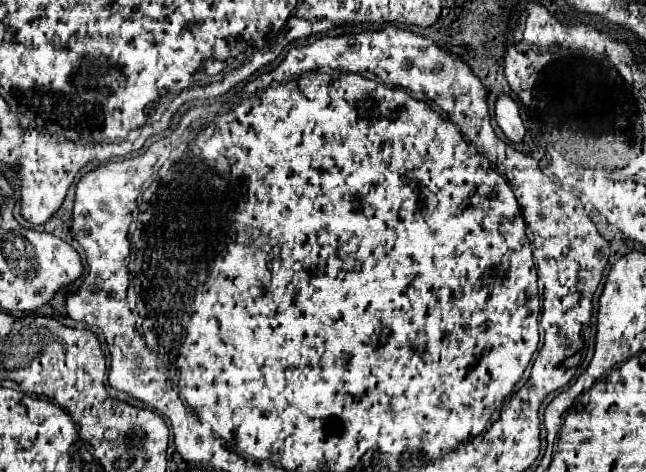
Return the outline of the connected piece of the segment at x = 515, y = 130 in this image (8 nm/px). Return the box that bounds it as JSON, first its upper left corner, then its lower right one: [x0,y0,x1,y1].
[496,94,526,142]

